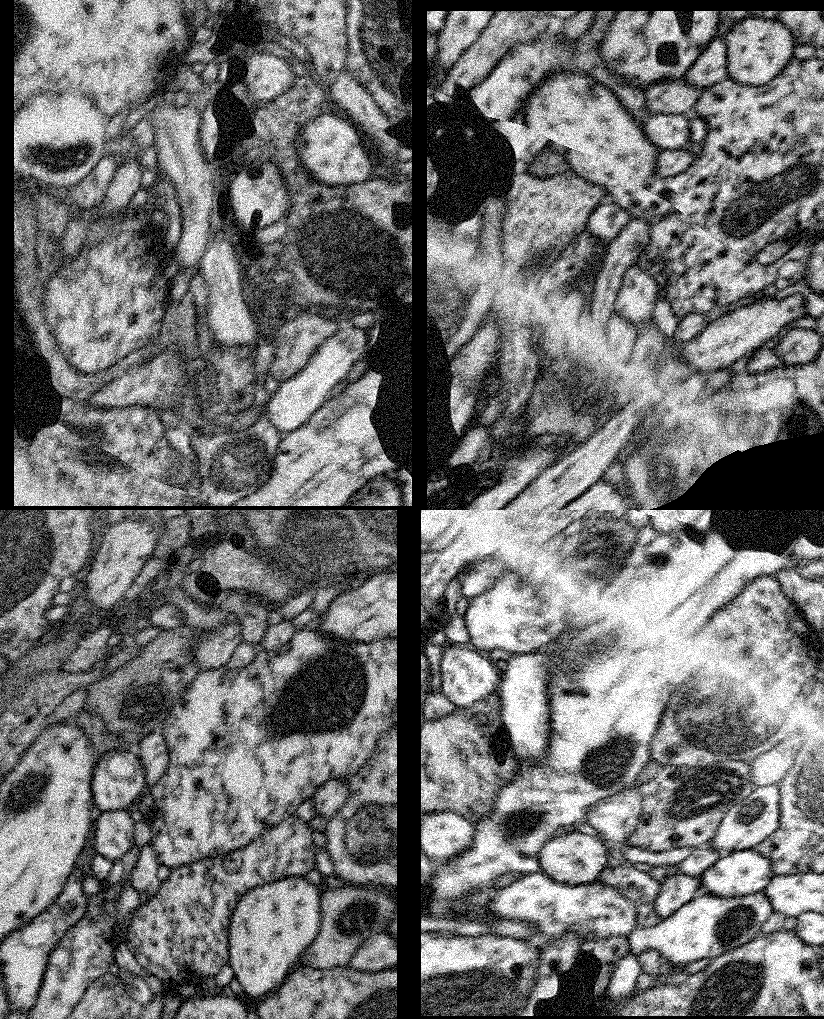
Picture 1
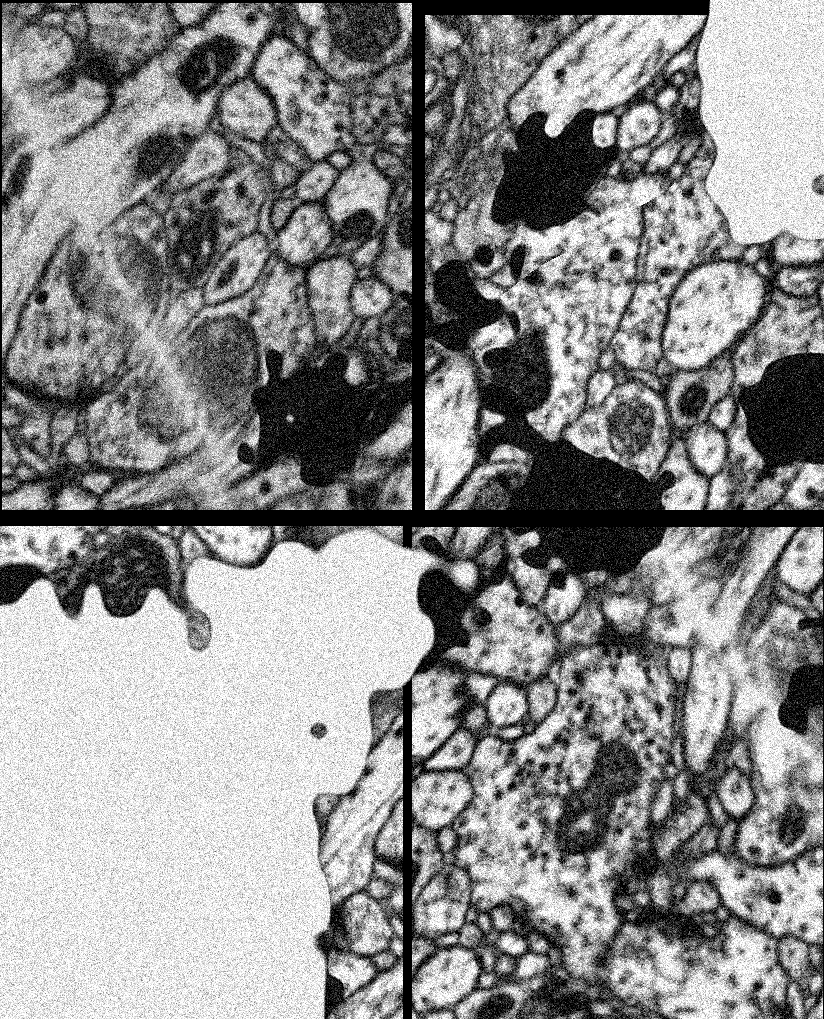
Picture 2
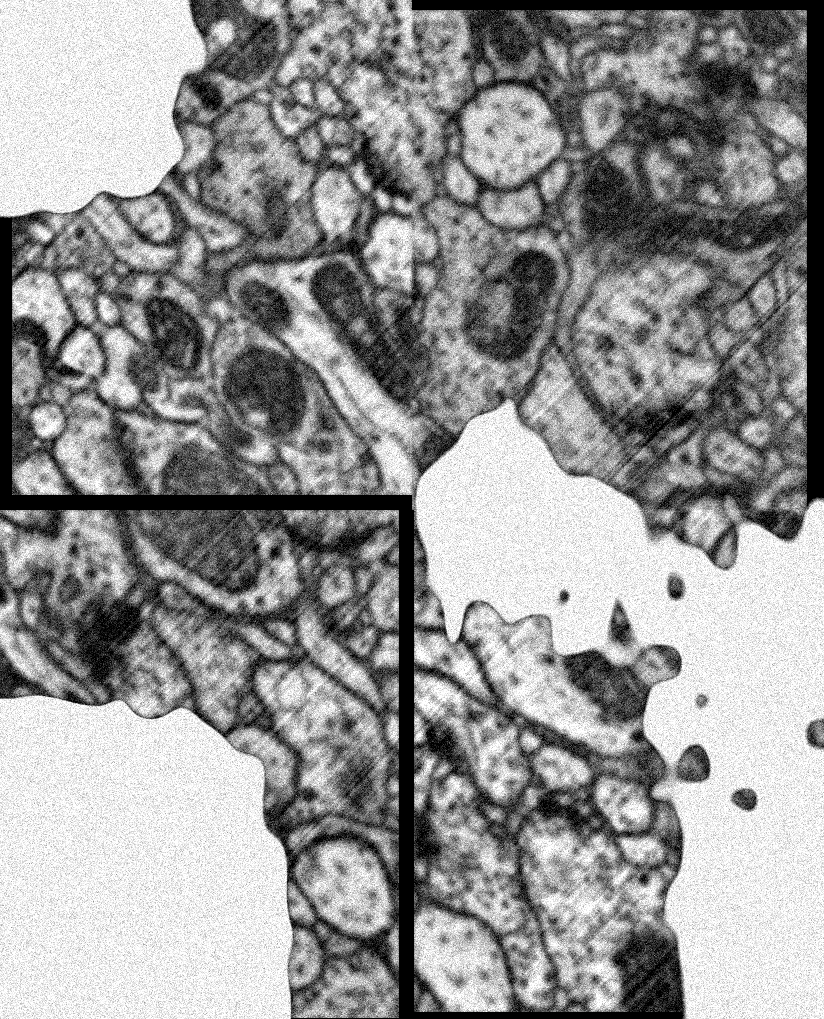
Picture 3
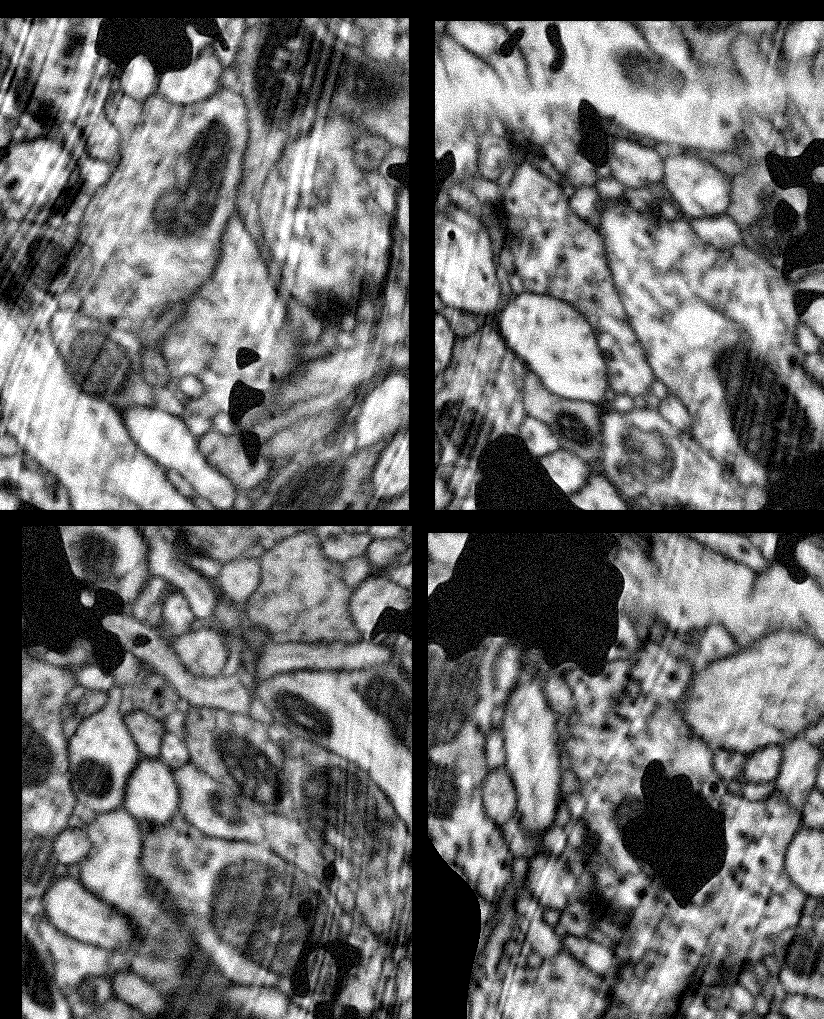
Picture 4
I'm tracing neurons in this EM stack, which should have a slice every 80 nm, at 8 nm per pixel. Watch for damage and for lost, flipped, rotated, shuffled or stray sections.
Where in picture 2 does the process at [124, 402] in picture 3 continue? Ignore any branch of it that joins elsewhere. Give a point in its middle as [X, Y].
[306, 236]

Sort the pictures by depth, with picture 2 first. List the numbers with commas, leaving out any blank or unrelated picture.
2, 1, 4, 3

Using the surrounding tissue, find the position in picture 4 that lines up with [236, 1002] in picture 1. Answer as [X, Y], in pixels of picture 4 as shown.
[491, 296]

